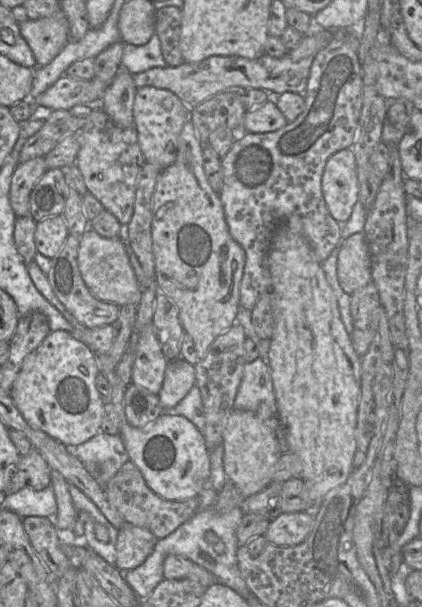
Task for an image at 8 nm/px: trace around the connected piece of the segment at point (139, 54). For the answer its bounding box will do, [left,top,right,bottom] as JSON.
[122,34,167,74]

